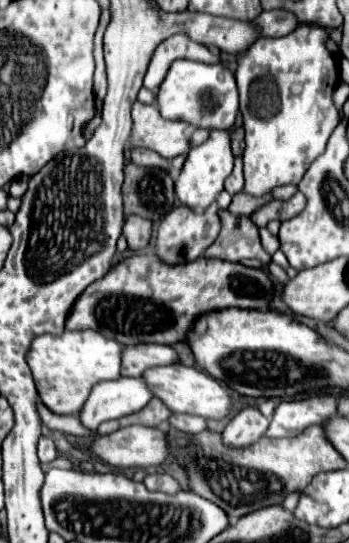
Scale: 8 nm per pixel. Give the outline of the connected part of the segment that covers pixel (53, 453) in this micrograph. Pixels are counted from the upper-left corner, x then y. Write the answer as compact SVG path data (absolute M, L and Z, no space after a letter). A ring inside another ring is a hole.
M42 436L42 438L38 440L38 458L40 458L40 462L44 462L44 464L58 458L58 448L56 448L56 444L54 444L52 438Z

